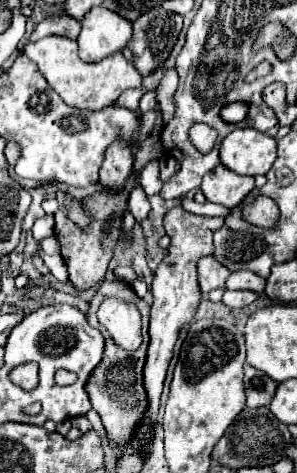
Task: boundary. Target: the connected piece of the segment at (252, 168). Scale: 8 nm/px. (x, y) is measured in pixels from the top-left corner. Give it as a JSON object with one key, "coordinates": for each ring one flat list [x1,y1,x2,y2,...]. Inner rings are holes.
{"coordinates":[[234,130,220,144,220,162,236,174,266,174,274,160,276,140,258,130]]}

